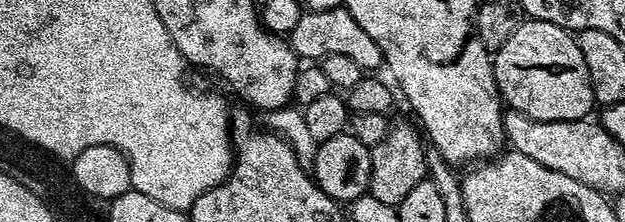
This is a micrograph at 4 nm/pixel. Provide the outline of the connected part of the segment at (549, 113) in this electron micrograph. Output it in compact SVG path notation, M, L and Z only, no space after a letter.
M524 19L522 24L513 30L509 42L494 53L495 81L499 95L506 107L512 112L520 112L534 120L553 122L554 120L581 120L592 115L591 108L596 107L593 98L593 86L589 82L589 70L585 58L581 58L578 39L568 29L553 22Z

